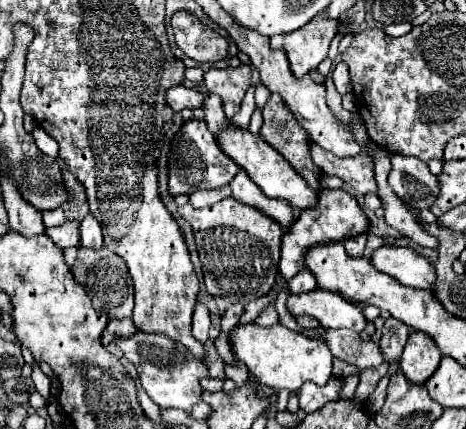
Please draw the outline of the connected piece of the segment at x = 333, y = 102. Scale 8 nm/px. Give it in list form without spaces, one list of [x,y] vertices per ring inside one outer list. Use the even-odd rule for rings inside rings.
[[[326,77],[324,85],[326,85],[326,91],[328,91],[328,107],[330,107],[338,117],[342,117],[346,123],[352,121],[352,119],[354,119],[354,117],[352,117],[352,111],[346,111],[346,109],[342,107],[342,103],[340,103],[342,97],[340,97],[340,93],[336,91],[336,87],[334,87],[334,83],[332,83],[330,77]]]

